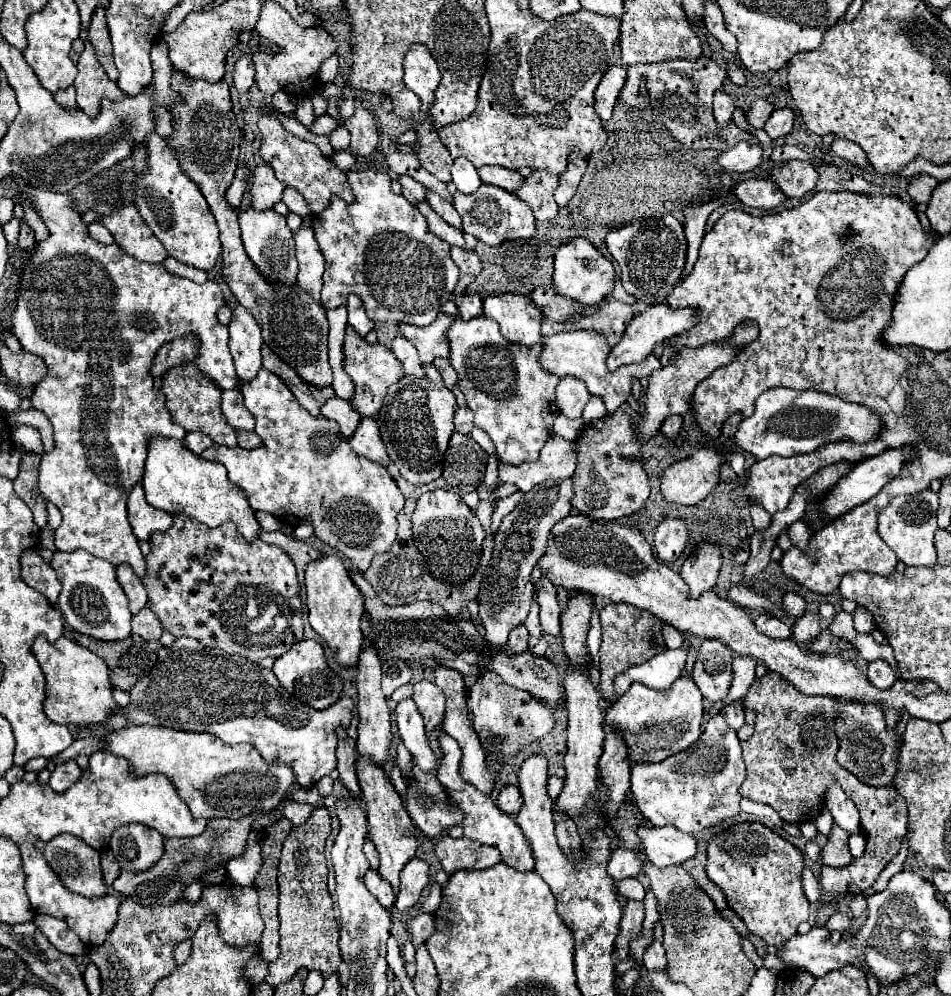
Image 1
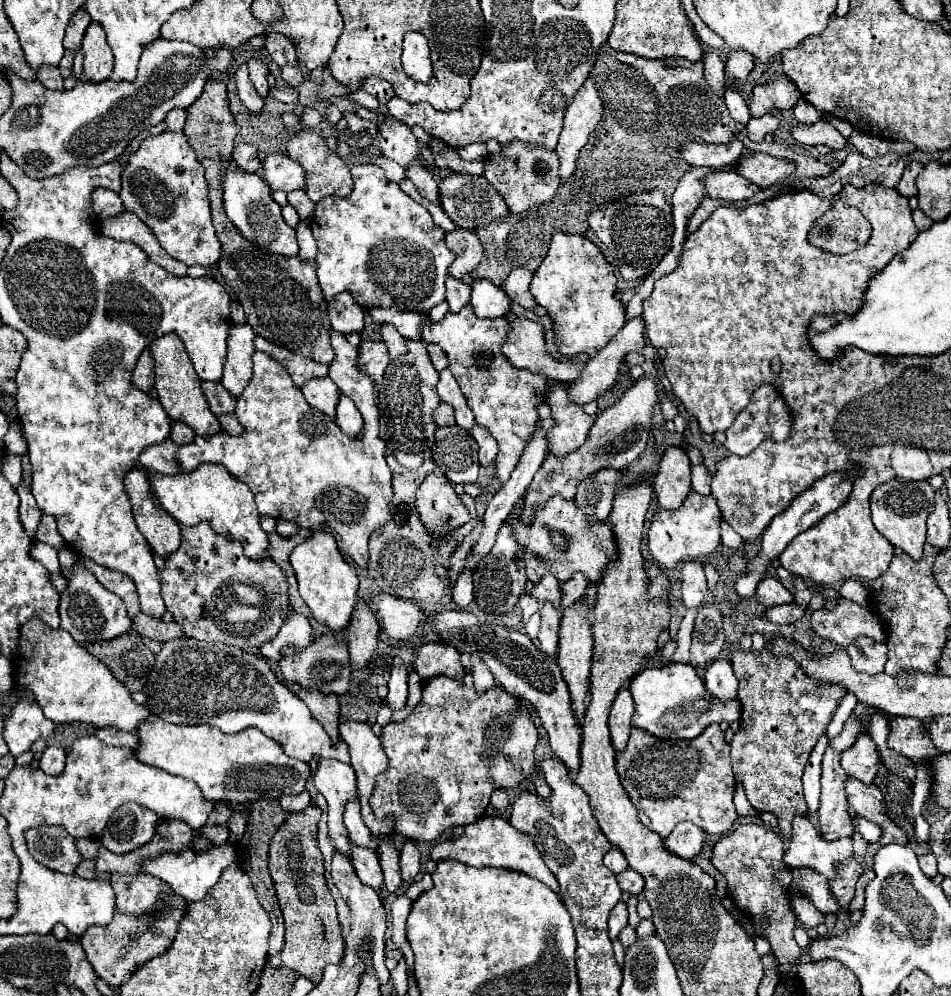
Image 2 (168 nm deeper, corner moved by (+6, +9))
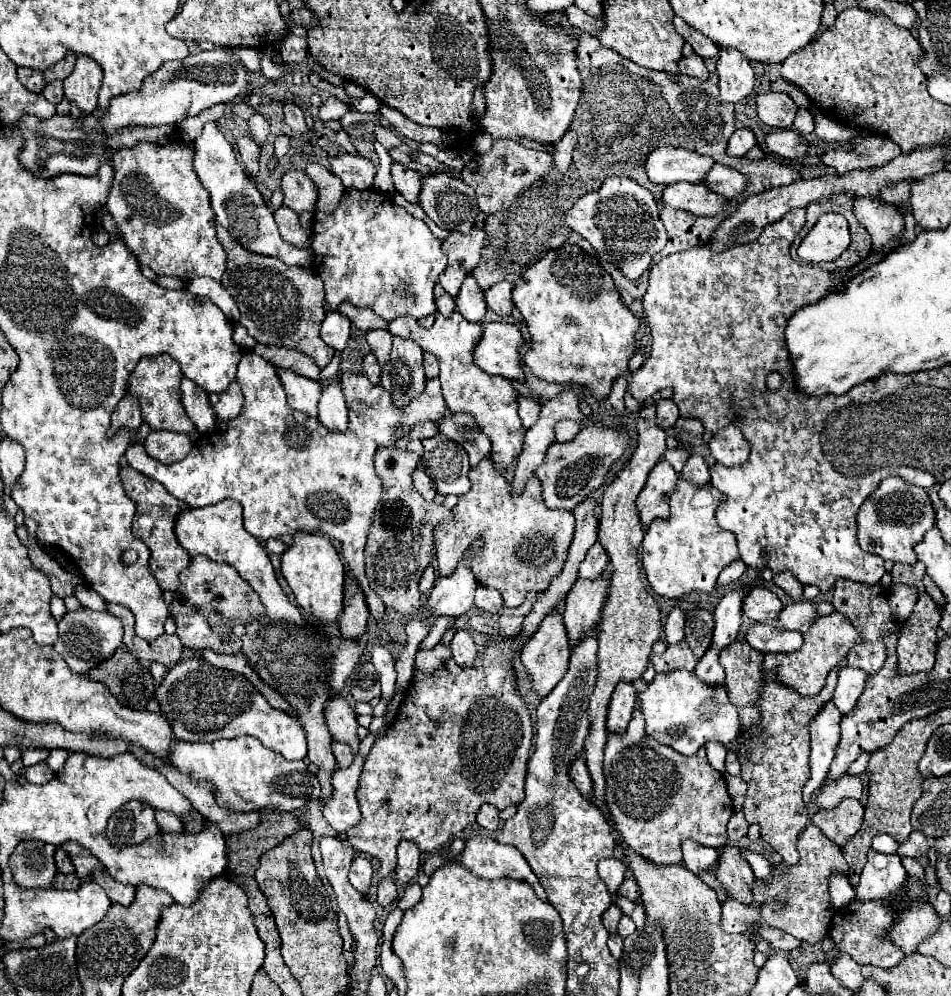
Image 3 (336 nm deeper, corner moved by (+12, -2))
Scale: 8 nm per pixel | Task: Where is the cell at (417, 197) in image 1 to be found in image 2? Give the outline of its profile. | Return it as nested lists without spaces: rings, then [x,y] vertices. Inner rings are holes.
[[[375,156],[375,158],[371,160],[371,164],[381,166],[391,182],[401,182],[401,180],[405,178],[405,168],[401,168],[397,162],[393,162],[393,160],[385,158],[385,156]]]

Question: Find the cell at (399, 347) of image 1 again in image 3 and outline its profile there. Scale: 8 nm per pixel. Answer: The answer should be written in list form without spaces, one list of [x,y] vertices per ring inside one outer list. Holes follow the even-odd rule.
[[[375,329],[367,333],[367,343],[371,345],[377,361],[381,365],[387,365],[389,355],[391,355],[391,333],[383,331],[383,329]]]

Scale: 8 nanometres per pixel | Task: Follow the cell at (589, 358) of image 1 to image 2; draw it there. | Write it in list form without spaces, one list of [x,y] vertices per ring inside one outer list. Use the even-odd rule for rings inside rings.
[[[515,316],[509,322],[509,332],[501,344],[501,352],[515,368],[525,368],[551,380],[571,382],[577,374],[581,374],[581,364],[573,360],[553,360],[547,352],[543,352],[543,346],[543,328],[533,320]]]

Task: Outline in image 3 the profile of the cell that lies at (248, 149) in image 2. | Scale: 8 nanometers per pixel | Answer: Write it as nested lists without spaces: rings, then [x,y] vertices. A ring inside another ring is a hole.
[[[241,137],[237,141],[237,147],[239,147],[239,155],[245,165],[247,175],[255,177],[257,169],[259,169],[259,145],[251,137]]]

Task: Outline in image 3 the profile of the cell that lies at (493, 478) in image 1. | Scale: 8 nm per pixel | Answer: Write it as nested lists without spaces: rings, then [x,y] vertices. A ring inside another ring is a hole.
[[[453,413],[453,417],[449,417],[447,421],[443,423],[437,423],[441,433],[447,435],[449,439],[457,441],[463,445],[463,449],[467,451],[469,455],[469,461],[471,461],[471,467],[479,465],[481,459],[489,457],[491,453],[491,443],[489,439],[481,433],[481,429],[475,425],[473,417],[467,415],[467,413]]]

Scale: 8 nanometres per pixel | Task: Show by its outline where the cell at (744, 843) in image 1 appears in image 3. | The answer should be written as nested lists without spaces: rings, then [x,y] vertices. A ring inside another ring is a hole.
[[[737,845],[725,847],[721,851],[721,857],[715,867],[715,877],[723,885],[729,897],[741,901],[743,905],[753,903],[751,887],[755,883],[755,875]]]

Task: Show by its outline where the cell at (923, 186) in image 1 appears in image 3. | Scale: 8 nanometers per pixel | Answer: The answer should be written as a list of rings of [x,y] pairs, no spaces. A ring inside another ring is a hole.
[[[901,181],[901,183],[897,183],[897,185],[887,187],[883,193],[879,193],[879,197],[881,197],[885,203],[905,207],[907,201],[909,201],[909,181]]]

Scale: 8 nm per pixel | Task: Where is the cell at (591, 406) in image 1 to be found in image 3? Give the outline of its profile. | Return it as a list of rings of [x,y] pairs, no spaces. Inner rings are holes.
[[[561,421],[561,423],[555,427],[555,437],[557,437],[559,443],[567,443],[567,441],[571,441],[579,431],[581,431],[581,423],[579,423],[579,421]]]

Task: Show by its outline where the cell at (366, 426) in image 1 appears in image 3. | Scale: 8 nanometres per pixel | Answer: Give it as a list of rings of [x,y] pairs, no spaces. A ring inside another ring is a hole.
[[[333,379],[331,385],[321,395],[319,421],[331,431],[341,431],[341,433],[347,431],[349,425],[347,407],[345,407],[345,397],[337,385],[337,379]]]

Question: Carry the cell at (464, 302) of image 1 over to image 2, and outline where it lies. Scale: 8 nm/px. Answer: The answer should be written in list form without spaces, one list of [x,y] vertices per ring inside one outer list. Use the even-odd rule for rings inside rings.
[[[447,278],[447,302],[451,312],[461,310],[463,306],[469,304],[469,294],[471,294],[471,286],[463,280],[455,280],[455,278]]]

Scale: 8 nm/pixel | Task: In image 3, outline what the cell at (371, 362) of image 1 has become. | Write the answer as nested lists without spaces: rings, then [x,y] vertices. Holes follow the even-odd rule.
[[[369,353],[365,359],[363,359],[363,373],[367,375],[367,379],[377,385],[379,383],[379,375],[381,375],[381,365],[377,363],[377,357],[373,353]]]

